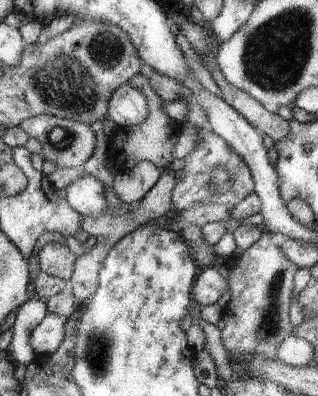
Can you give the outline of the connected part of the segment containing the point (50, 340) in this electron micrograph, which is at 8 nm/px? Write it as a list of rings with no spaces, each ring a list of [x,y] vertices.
[[[47,314],[45,319],[31,332],[29,342],[38,357],[51,355],[59,350],[65,337],[67,318],[57,314]]]

